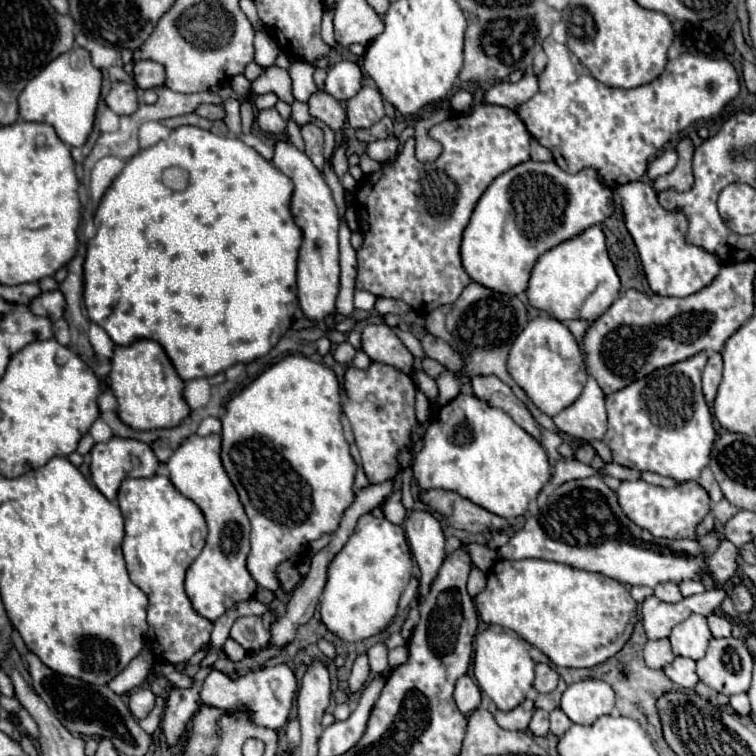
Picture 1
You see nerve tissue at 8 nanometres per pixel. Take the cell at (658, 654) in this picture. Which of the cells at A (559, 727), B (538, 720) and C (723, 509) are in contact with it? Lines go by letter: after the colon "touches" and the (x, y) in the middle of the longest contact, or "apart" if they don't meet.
A: apart
B: apart
C: apart

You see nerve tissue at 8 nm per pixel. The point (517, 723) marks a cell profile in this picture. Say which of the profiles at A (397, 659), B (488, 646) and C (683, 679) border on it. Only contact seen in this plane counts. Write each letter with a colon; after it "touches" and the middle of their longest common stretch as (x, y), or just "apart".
A: apart
B: touches (512, 707)
C: apart

